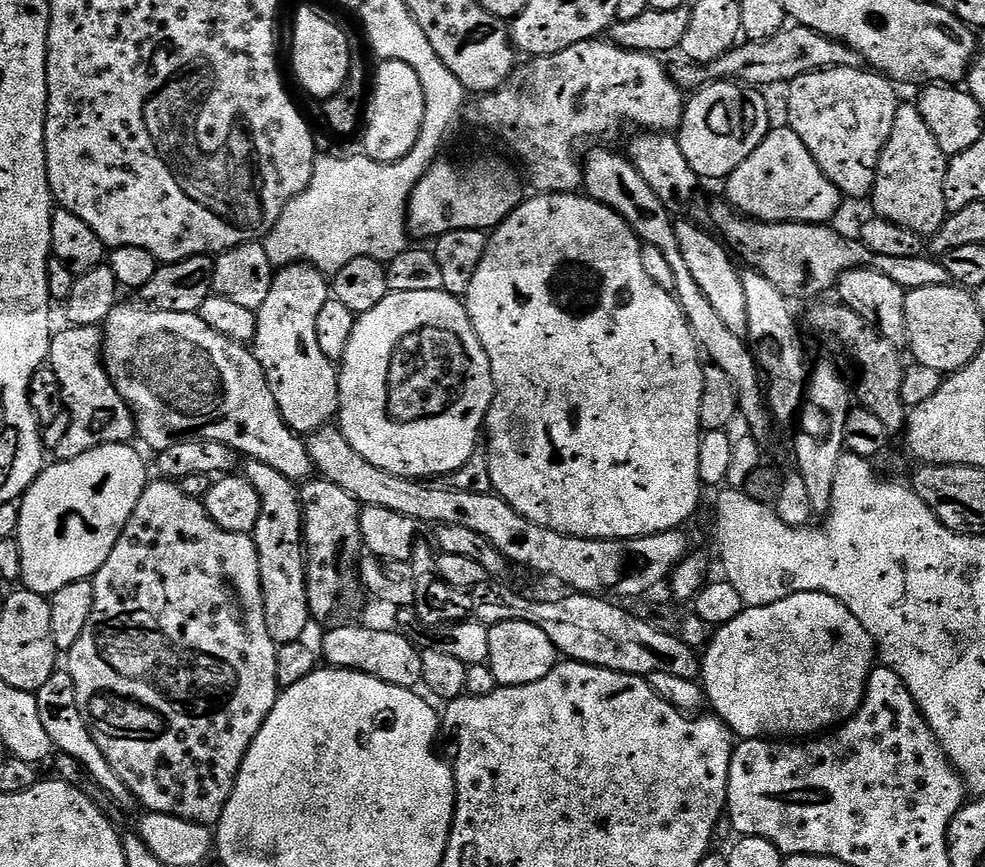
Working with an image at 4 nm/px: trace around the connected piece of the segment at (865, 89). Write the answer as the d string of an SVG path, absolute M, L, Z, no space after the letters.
M823 68L820 72L802 74L787 88L787 127L802 138L822 174L838 186L841 197L871 197L880 152L890 138L890 130L894 130L897 85L875 70Z

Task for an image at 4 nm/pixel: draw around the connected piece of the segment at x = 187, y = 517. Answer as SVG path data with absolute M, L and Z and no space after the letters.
M156 478L148 483L142 498L138 498L138 506L134 506L134 514L130 514L126 530L122 530L114 550L110 550L110 558L106 558L106 562L96 572L92 585L94 610L90 614L90 622L86 622L86 630L82 630L78 642L74 642L74 646L66 654L66 670L70 678L74 678L78 706L84 715L84 721L88 723L88 729L92 731L94 742L98 742L112 769L122 777L133 797L145 804L143 807L147 811L170 814L195 824L219 824L222 810L236 785L236 775L240 772L258 730L262 730L270 710L276 705L278 695L278 646L270 638L270 630L266 630L264 591L260 585L255 539L249 534L234 534L230 530L222 530L222 526L218 526L218 522L210 518L203 503L190 498L190 494L182 491L179 483Z

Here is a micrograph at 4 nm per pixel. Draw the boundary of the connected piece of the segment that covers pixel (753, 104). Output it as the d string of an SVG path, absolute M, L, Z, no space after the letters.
M715 79L687 97L678 139L682 155L690 162L690 170L694 170L701 181L723 181L767 138L768 104L760 92L763 91L759 87L743 82Z

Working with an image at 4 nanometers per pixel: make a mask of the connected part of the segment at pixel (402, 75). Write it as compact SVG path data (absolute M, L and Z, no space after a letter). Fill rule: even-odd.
M380 60L374 68L374 75L370 80L370 95L366 100L366 119L362 124L364 132L363 155L369 156L379 164L398 162L414 150L414 142L418 142L418 134L422 130L422 118L426 114L426 98L422 94L422 82L418 82L418 74L406 66L406 62L397 60Z

